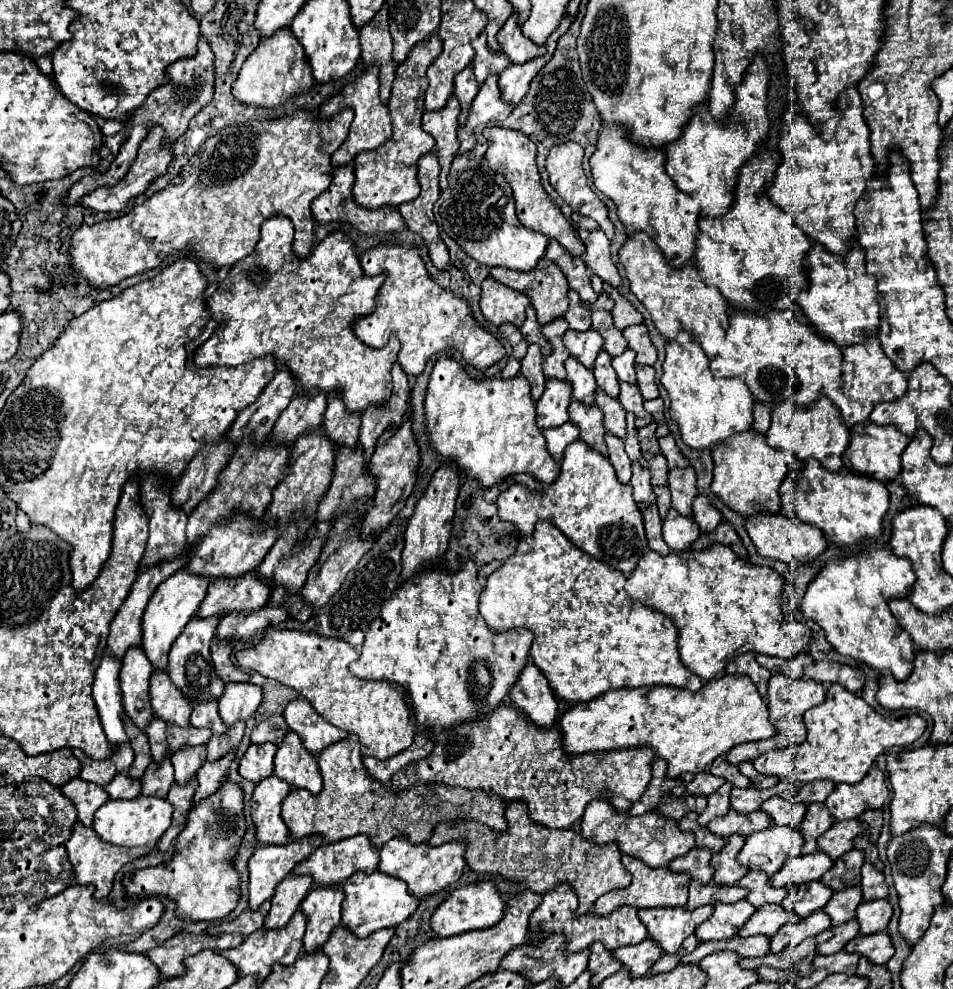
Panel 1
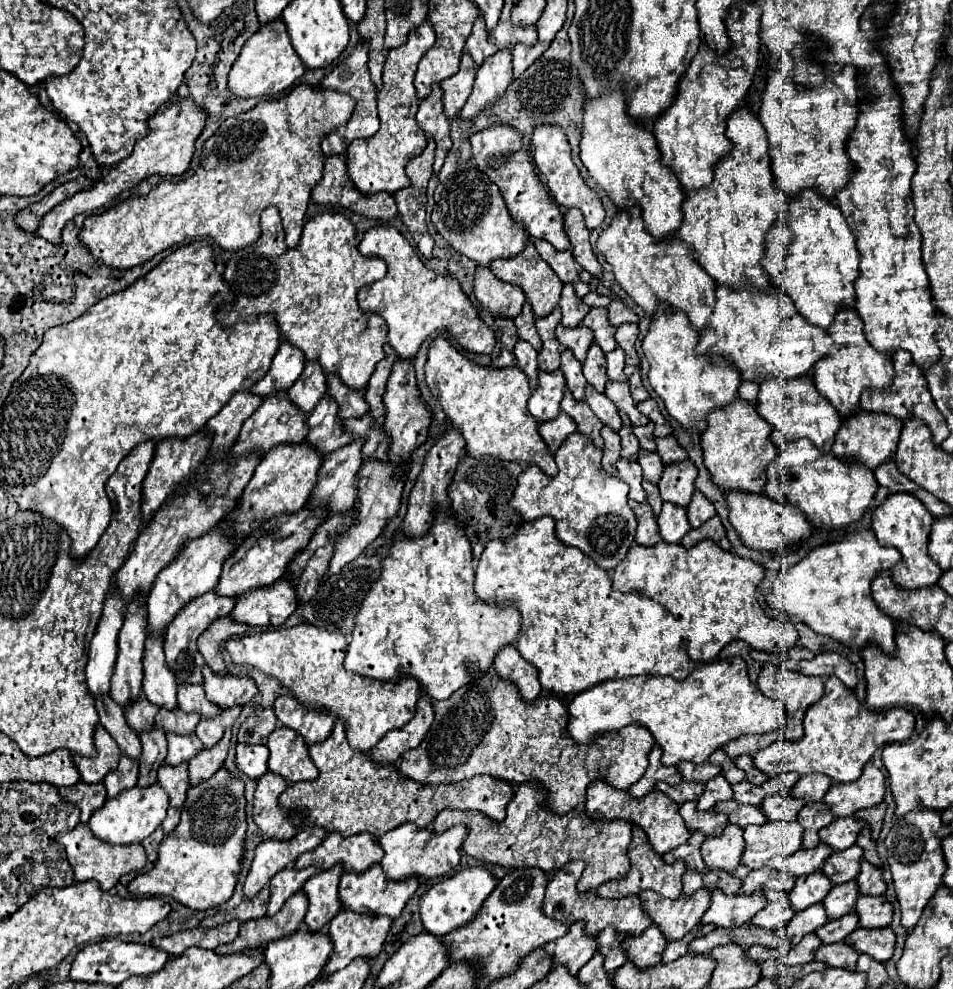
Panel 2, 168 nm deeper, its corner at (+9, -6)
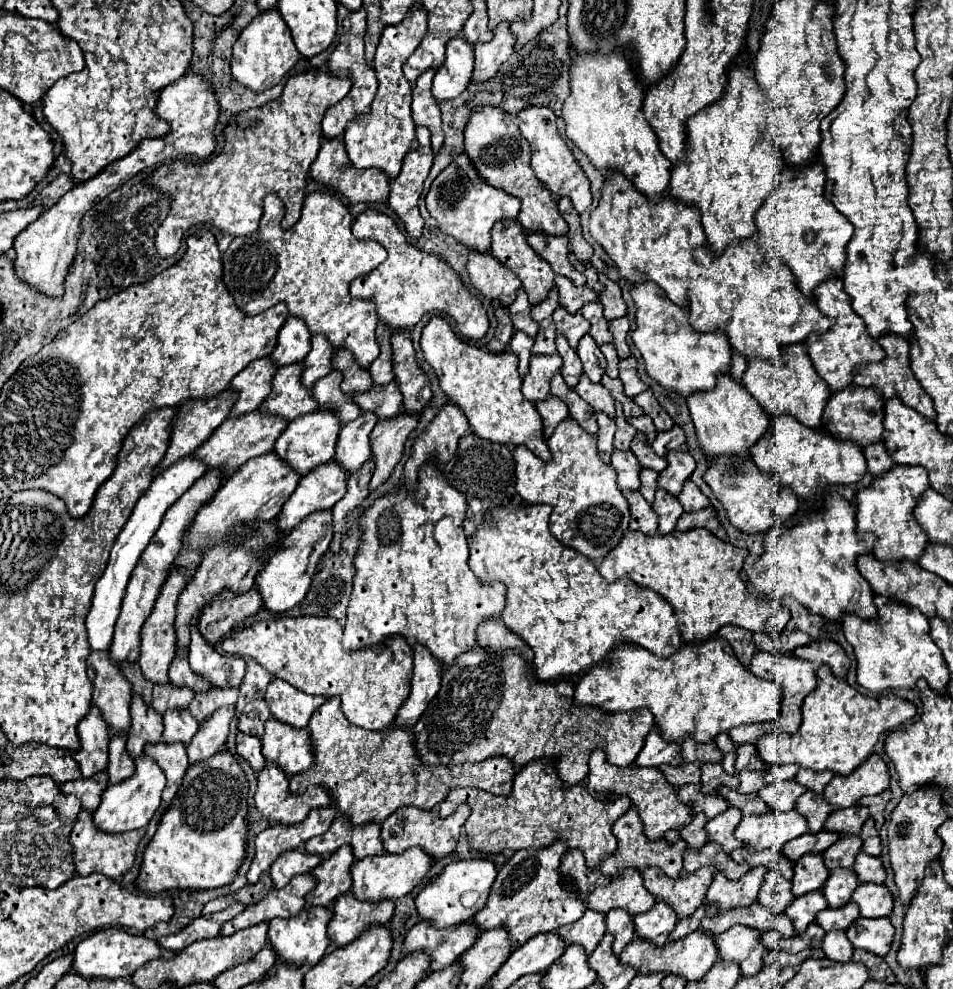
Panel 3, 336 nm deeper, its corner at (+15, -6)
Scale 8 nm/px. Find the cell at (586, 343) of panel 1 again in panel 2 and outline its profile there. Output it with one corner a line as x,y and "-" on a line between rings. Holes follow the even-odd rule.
559,324
557,330
555,330
555,334
557,334
559,344
565,350
571,350
579,362
585,360
585,354
589,350
589,346
593,344
593,332
589,328
585,328
585,326
565,328
565,326

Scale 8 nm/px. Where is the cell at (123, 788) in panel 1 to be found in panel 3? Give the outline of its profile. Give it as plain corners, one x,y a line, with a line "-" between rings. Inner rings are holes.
113,734
111,742
109,742
109,766
107,766
107,774
109,774
109,782
117,784
125,778
129,778
129,774
135,772
135,764
133,758
129,756
127,748
127,734

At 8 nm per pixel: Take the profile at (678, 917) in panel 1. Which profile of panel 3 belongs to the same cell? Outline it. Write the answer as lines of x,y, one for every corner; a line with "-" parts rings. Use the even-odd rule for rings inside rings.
653,866
641,870
645,888
653,892
657,900
665,900
679,918
691,916
703,904
713,874
713,866
705,866
701,870
695,870
693,874
681,874
681,878
669,878

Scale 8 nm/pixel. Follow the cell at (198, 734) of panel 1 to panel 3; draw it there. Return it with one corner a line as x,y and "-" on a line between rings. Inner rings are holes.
165,682
165,686
153,686
151,706
159,714
163,714
165,710
187,708
193,696
193,690
185,690
185,686
171,686
171,682

